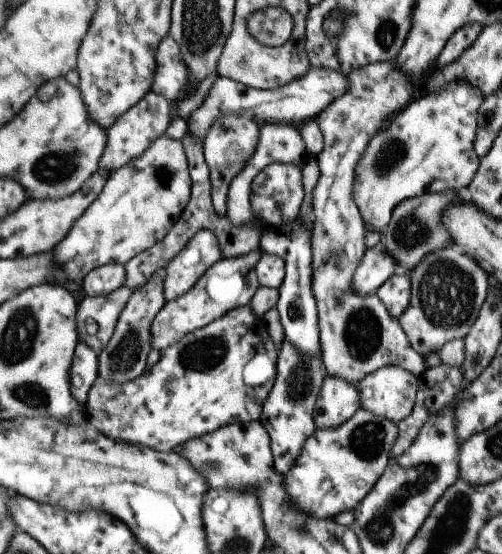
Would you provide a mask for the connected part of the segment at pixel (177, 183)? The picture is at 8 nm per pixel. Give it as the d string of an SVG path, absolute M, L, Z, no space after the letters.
M162 134L140 157L108 174L98 197L74 221L62 241L51 249L56 271L66 281L76 283L96 267L108 263L124 265L170 231L188 203L190 186L182 141Z

